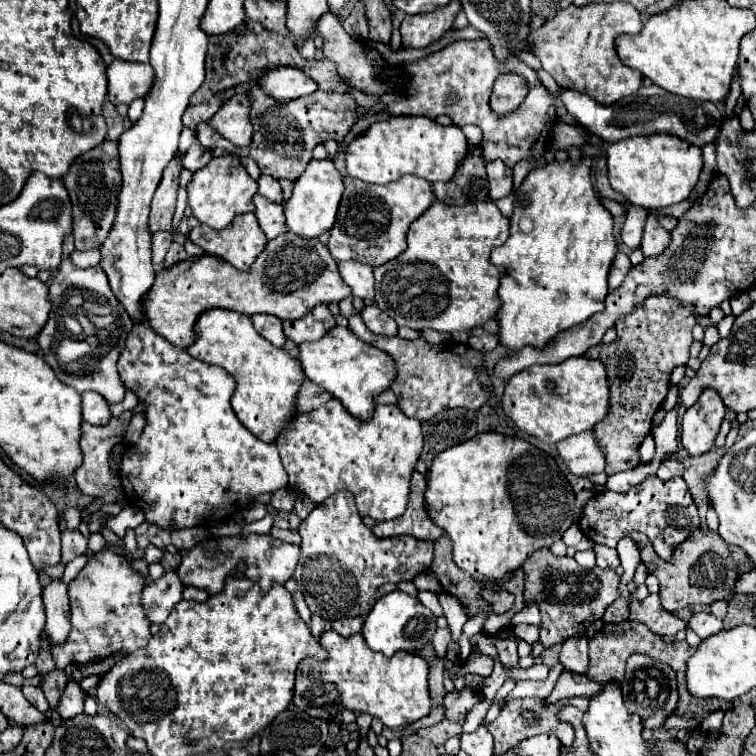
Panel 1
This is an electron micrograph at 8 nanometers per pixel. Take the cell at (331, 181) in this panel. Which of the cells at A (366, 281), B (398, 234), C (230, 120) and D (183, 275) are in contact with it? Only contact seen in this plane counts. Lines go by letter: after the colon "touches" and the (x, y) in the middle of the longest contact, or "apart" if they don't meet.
A: apart
B: touches (339, 204)
C: apart
D: touches (301, 235)

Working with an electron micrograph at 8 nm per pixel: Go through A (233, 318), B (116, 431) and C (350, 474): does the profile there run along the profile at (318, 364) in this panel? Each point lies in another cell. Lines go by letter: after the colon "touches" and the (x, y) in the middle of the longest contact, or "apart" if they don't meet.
A: touches (301, 367)
B: apart
C: touches (351, 414)

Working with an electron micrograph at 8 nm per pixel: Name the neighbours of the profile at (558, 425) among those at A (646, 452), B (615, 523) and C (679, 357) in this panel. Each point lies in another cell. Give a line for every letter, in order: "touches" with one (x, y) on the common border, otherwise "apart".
A: apart
B: apart
C: touches (608, 391)

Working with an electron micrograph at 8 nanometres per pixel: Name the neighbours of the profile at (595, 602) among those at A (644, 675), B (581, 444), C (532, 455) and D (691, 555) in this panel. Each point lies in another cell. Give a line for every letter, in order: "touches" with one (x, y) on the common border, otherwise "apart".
A: apart
B: apart
C: touches (533, 552)
D: apart

